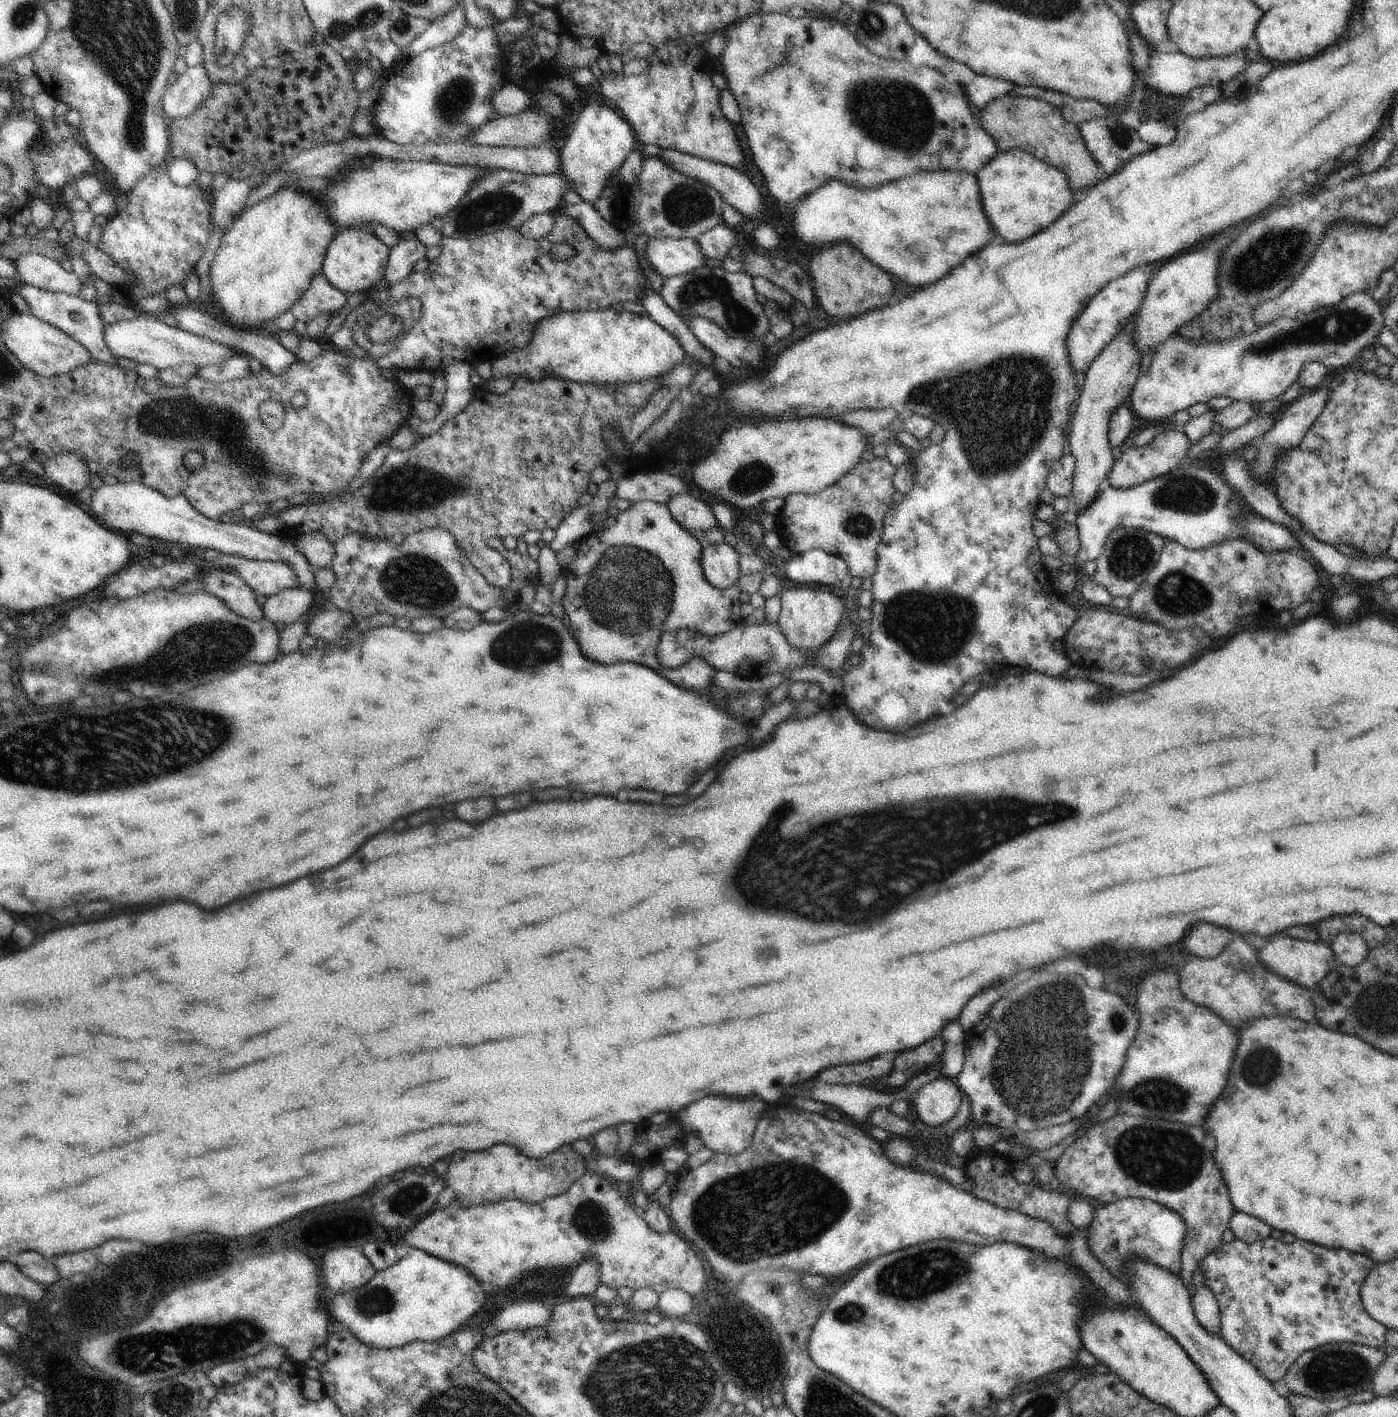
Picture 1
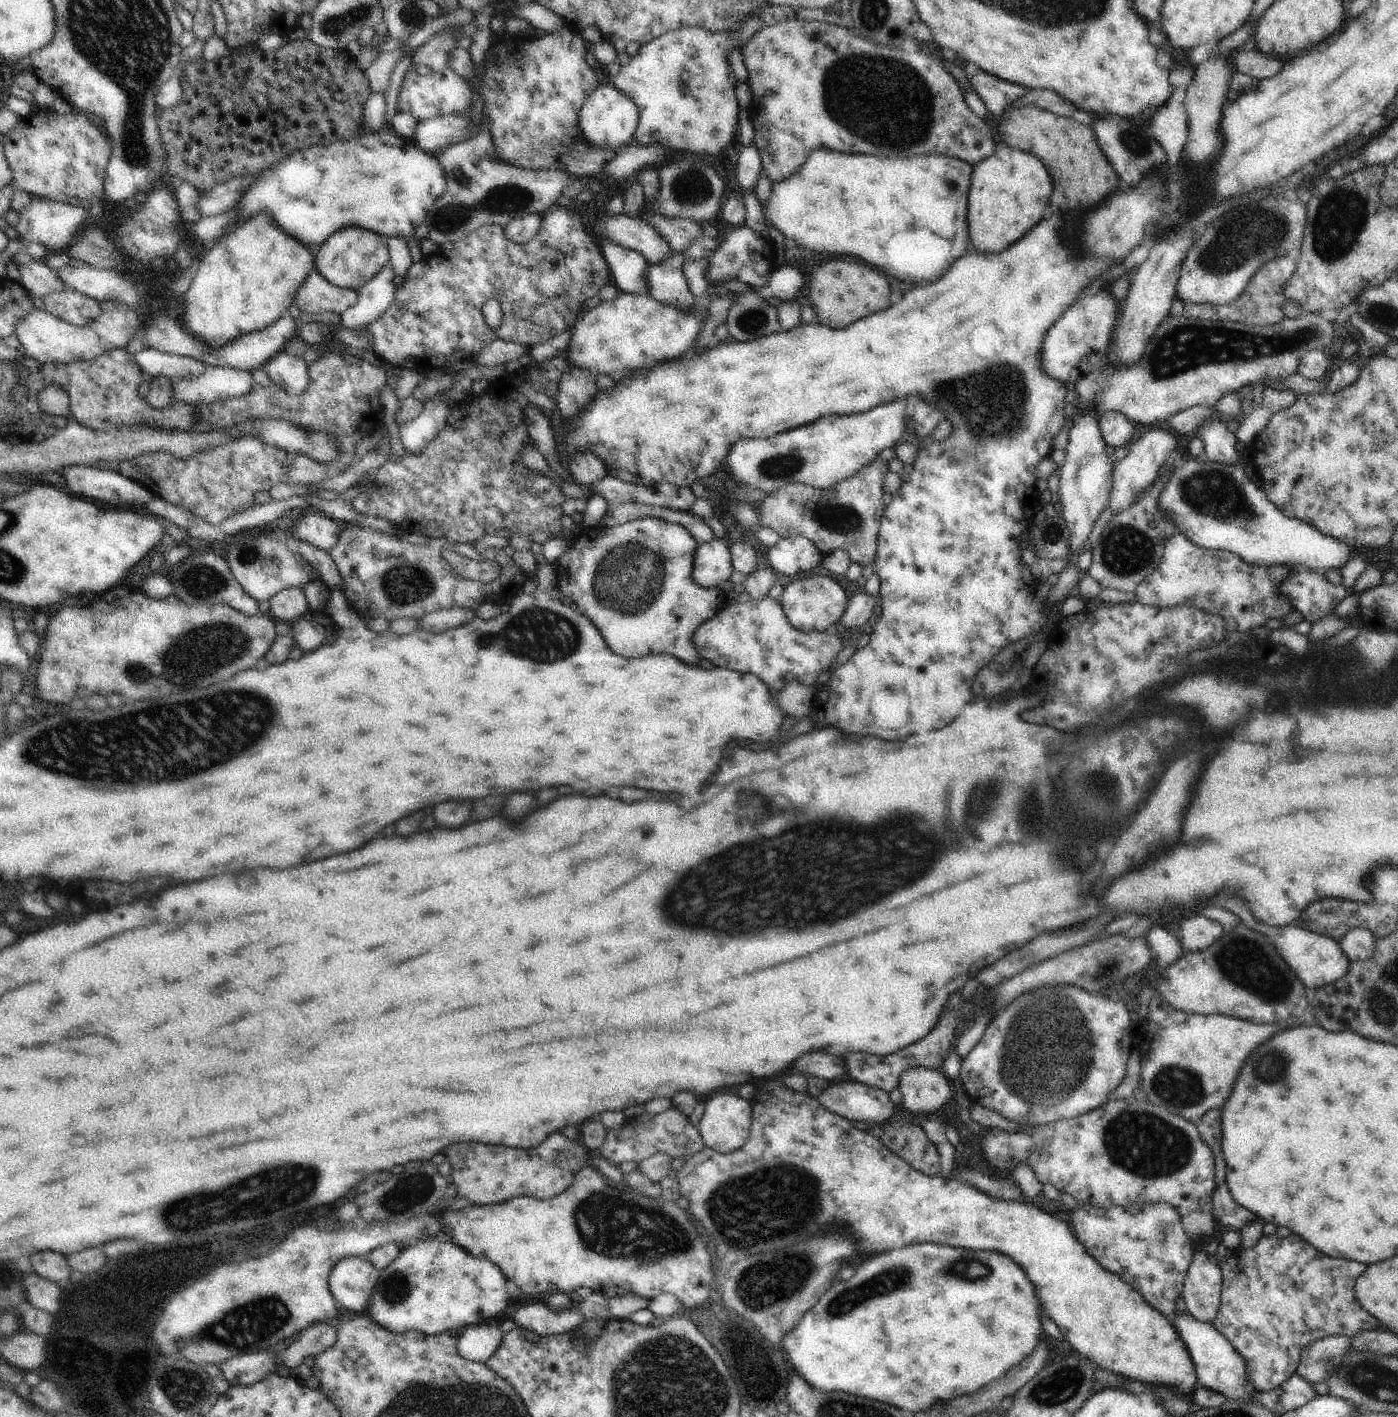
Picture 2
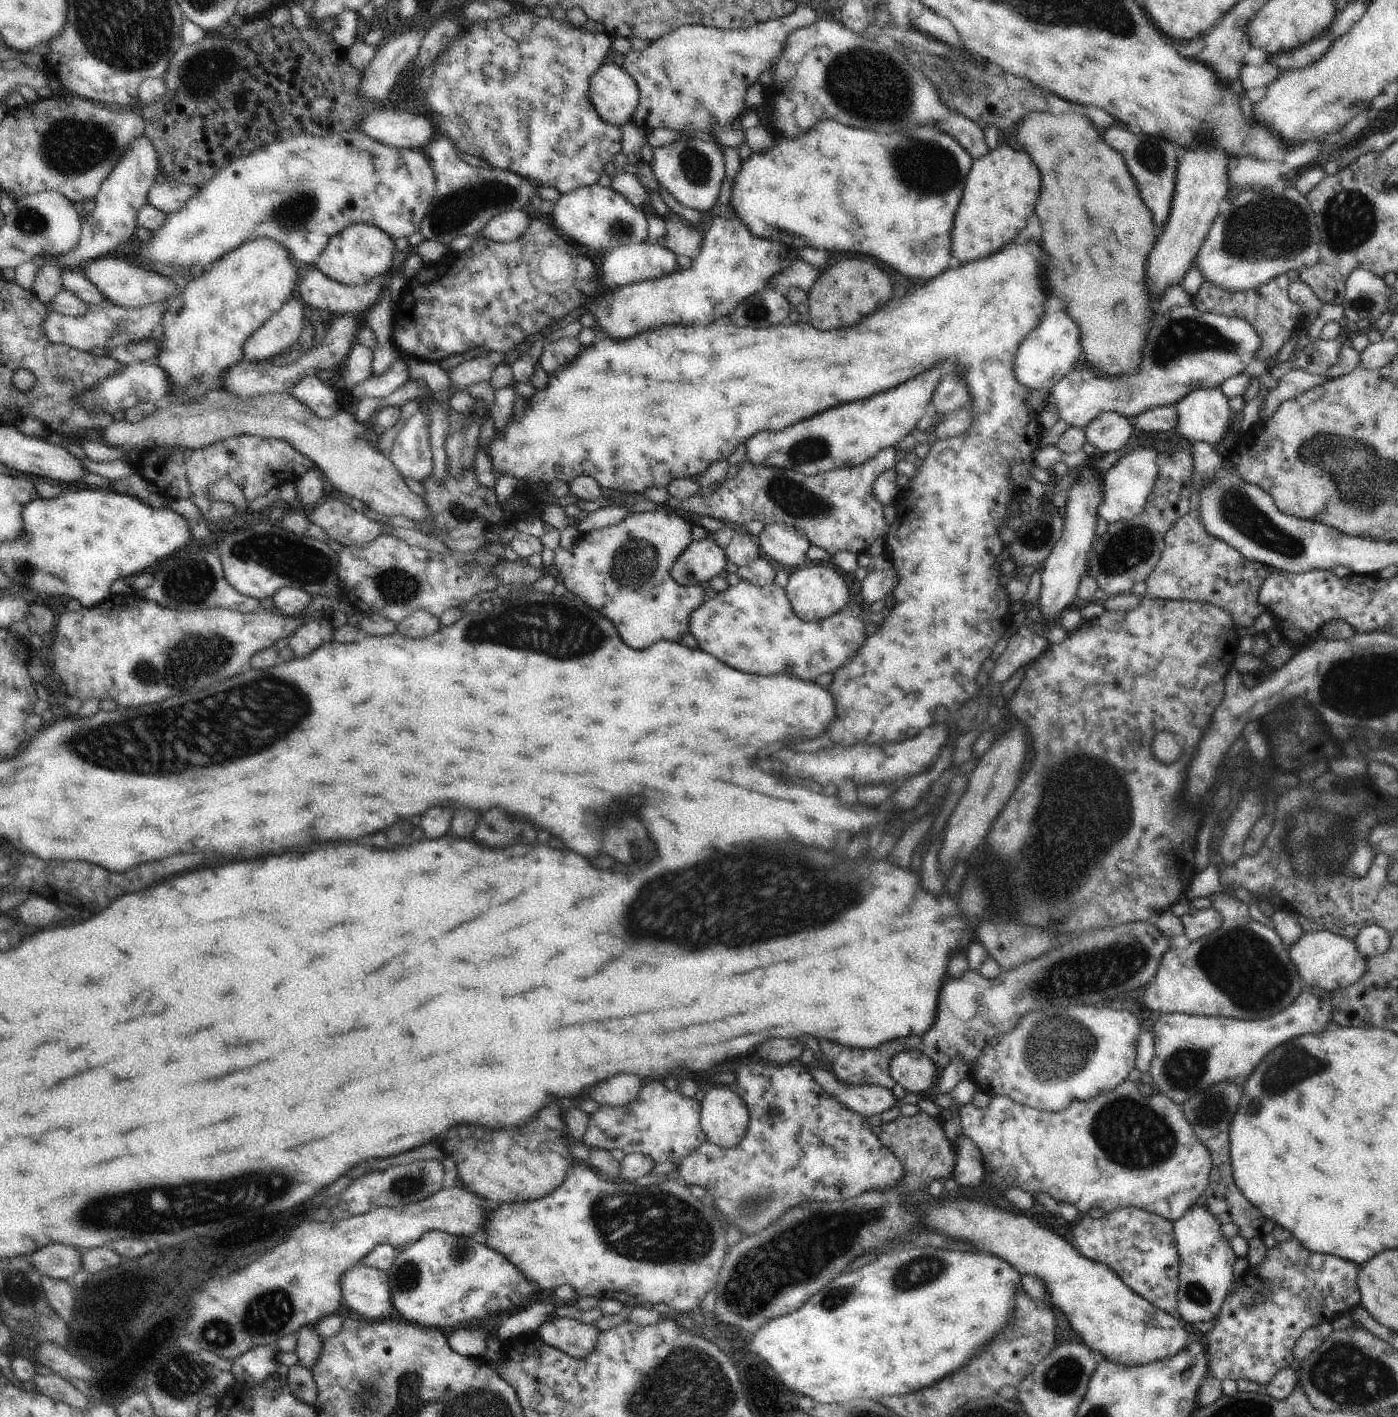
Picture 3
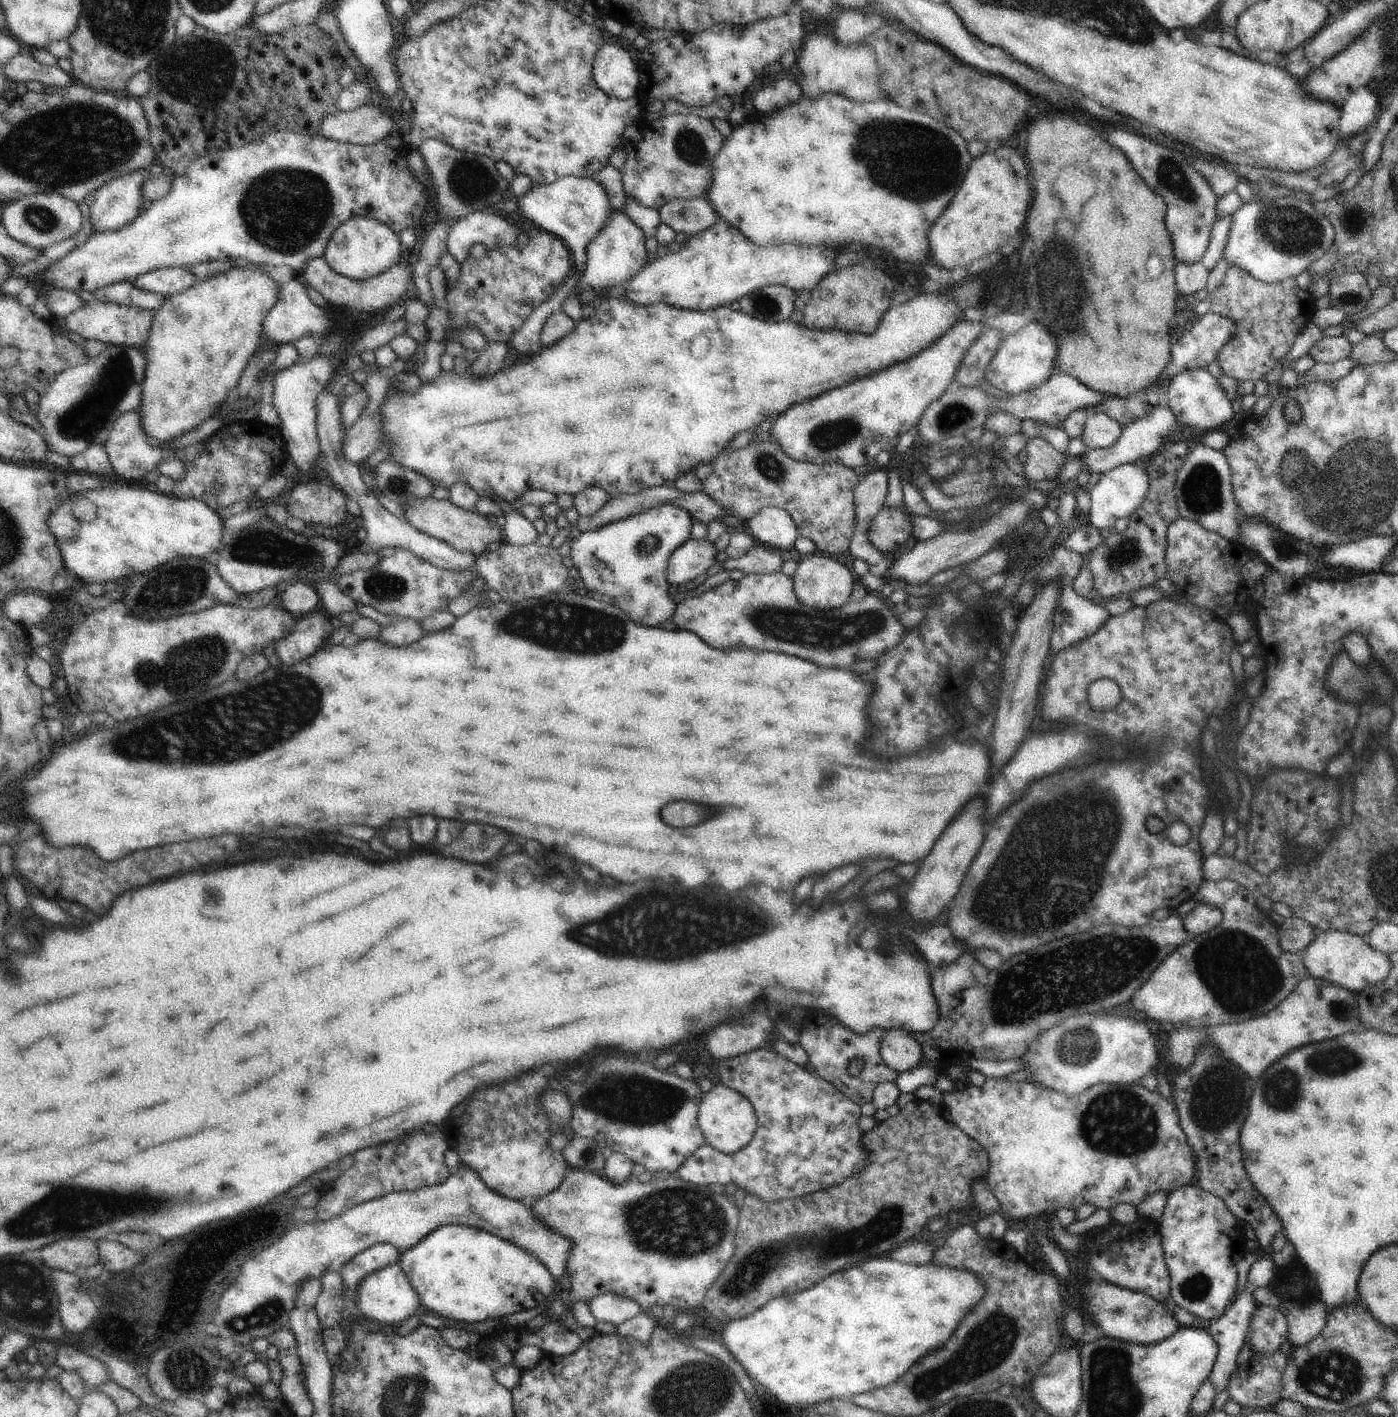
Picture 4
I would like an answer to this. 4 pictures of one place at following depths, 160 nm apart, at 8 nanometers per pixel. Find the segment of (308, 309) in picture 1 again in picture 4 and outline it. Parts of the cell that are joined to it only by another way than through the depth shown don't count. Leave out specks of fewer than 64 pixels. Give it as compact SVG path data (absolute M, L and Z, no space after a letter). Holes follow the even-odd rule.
M322 256L311 260L310 264L306 265L306 268L303 270L302 281L305 286L312 286L314 290L320 292L328 302L328 306L337 311L343 311L348 308L354 308L357 312L384 311L394 306L394 303L397 304L400 299L404 298L403 296L408 296L410 299L417 298L412 272L406 268L406 263L402 261L388 269L385 273L361 281L334 272Z

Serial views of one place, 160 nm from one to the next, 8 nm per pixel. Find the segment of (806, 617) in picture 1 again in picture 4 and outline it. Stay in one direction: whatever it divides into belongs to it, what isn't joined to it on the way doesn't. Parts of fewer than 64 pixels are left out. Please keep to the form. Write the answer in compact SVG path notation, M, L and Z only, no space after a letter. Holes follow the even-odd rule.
M815 552L802 556L792 577L797 599L802 605L815 608L818 611L840 608L850 600L854 588L854 578L852 578L852 574L847 567L839 558L834 558L828 554Z

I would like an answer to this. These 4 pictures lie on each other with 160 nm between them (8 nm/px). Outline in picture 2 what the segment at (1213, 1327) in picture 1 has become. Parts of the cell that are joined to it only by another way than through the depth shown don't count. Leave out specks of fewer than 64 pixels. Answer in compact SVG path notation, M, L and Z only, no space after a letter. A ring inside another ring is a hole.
M1194 1245L1194 1256L1190 1263L1180 1307L1196 1320L1212 1323L1219 1313L1223 1276L1217 1263L1218 1257L1208 1258L1205 1245Z

